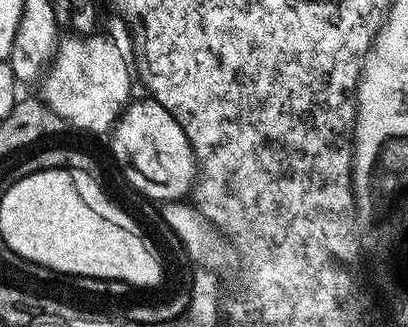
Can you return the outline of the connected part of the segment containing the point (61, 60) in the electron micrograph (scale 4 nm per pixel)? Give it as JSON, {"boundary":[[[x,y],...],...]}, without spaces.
{"boundary":[[[102,33],[63,38],[41,87],[41,98],[62,115],[70,117],[78,133],[91,131],[94,135],[105,136],[132,99],[130,67],[121,49]]]}

